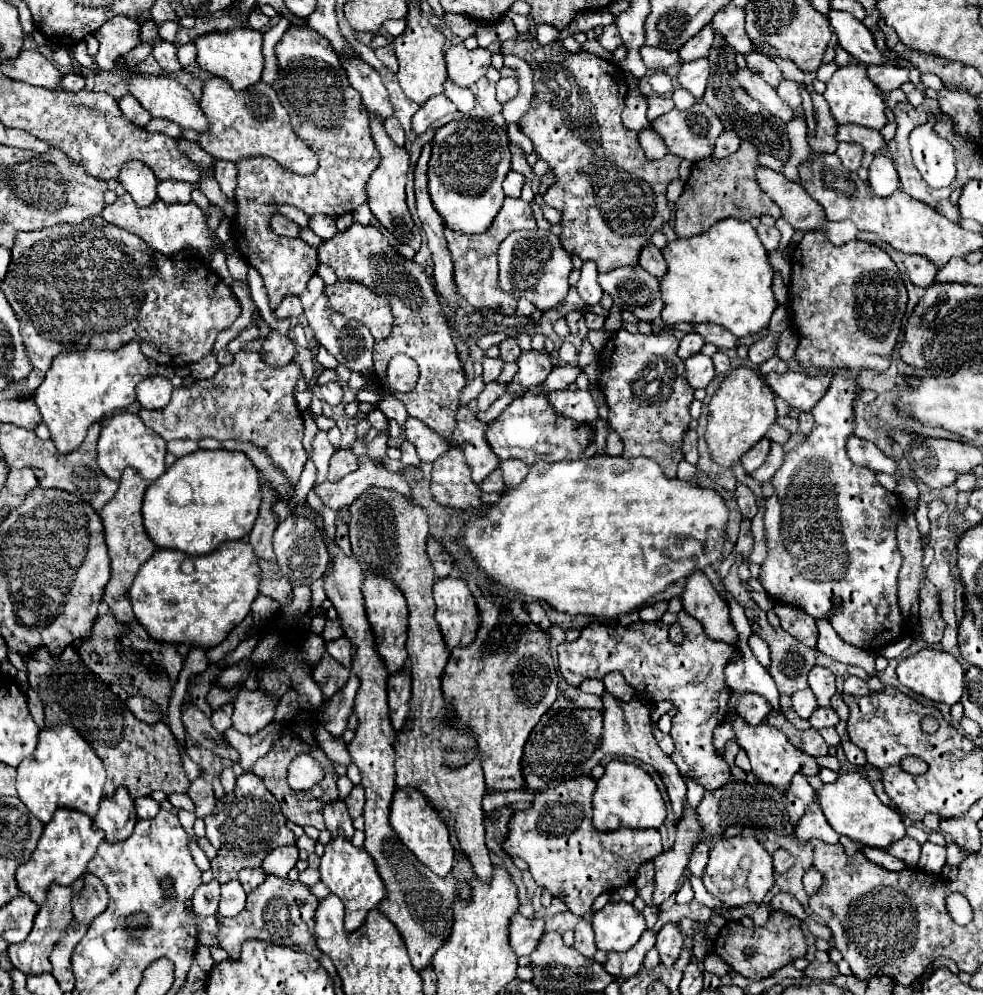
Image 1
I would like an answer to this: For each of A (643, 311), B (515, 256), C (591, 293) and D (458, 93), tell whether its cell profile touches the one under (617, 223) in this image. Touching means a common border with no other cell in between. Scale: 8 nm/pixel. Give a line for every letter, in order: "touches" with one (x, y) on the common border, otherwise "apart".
A: touches (616, 268)
B: touches (562, 246)
C: touches (594, 263)
D: apart

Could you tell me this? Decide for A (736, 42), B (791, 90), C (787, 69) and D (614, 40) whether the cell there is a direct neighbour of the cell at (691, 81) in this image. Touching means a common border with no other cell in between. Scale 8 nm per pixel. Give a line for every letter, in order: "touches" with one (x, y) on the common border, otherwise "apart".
A: apart
B: apart
C: apart
D: apart

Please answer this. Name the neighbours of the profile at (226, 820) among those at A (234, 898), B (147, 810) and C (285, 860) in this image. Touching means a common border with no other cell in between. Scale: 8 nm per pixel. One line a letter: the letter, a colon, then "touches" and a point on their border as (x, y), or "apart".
A: touches (229, 881)
B: apart
C: touches (273, 849)

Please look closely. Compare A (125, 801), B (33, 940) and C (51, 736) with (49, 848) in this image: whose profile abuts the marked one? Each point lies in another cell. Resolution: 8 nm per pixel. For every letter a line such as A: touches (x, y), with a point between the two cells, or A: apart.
A: touches (98, 829)
B: touches (59, 884)
C: touches (69, 809)

